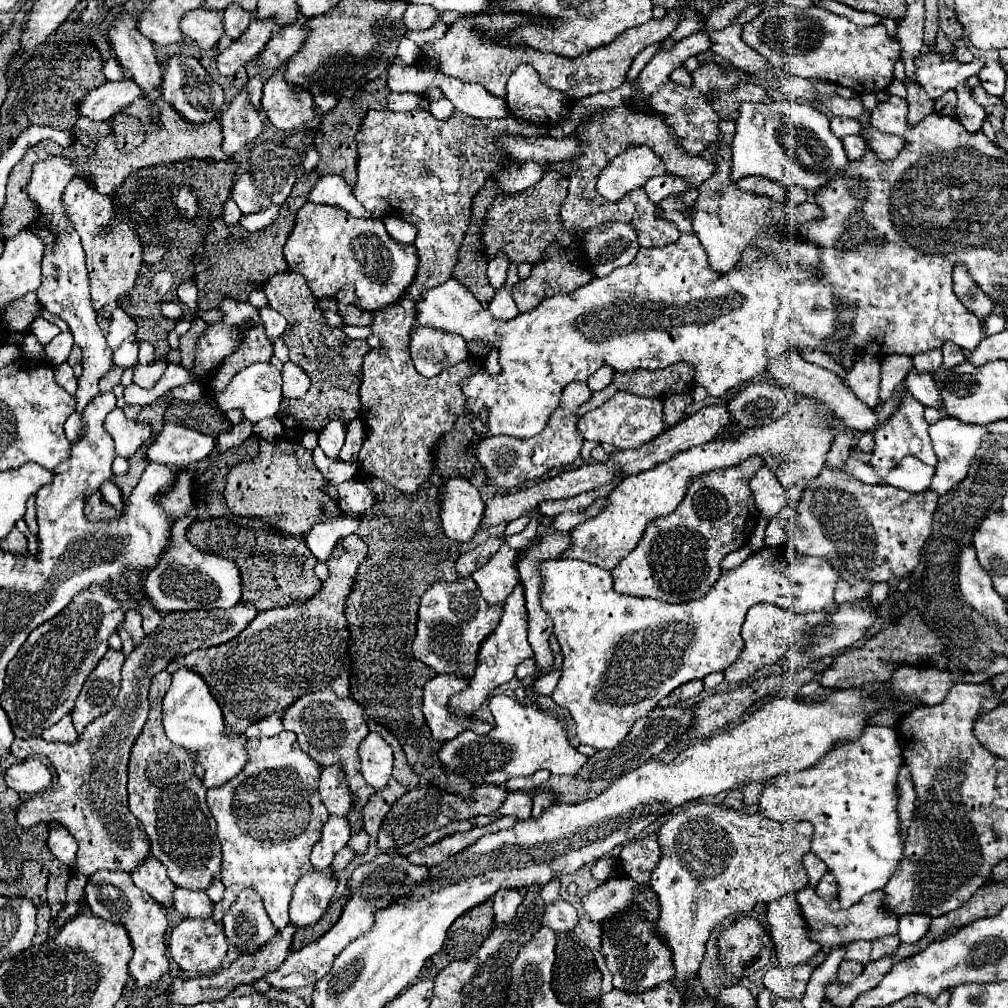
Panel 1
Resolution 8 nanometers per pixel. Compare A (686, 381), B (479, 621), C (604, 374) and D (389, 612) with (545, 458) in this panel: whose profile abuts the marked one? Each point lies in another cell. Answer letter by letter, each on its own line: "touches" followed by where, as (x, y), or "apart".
A: touches (584, 404)
B: apart
C: touches (589, 386)
D: touches (477, 455)

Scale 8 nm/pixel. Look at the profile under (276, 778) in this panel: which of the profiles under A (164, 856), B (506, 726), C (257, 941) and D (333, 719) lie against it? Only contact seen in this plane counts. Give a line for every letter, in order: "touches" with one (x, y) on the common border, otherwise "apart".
A: touches (217, 833)
B: apart
C: touches (262, 903)
D: touches (302, 748)

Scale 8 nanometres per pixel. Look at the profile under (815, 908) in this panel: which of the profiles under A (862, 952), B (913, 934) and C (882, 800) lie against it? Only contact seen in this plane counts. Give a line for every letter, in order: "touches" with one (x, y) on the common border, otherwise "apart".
A: touches (860, 939)
B: touches (898, 924)
C: touches (859, 900)

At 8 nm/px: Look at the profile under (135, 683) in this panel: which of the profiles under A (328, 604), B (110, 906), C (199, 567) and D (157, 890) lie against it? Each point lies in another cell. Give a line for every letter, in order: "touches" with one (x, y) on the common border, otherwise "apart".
A: touches (228, 640)
B: touches (110, 871)
C: touches (202, 609)
D: touches (141, 865)

